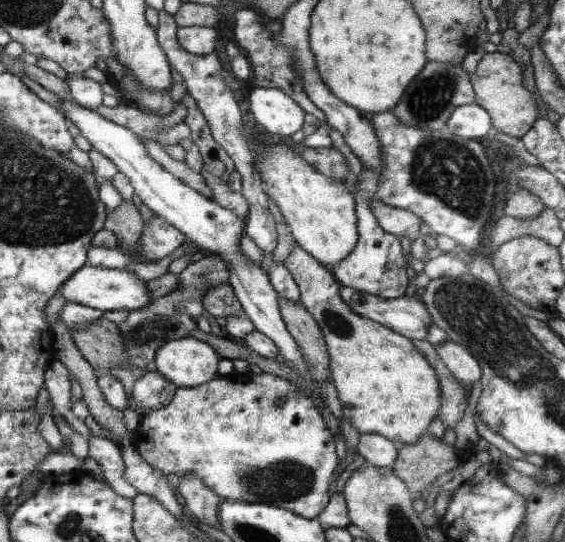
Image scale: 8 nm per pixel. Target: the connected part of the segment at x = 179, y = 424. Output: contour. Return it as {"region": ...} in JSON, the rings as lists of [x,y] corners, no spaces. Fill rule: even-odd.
{"region":[[[249,370],[242,373],[232,372],[229,376],[215,376],[207,380],[205,384],[199,384],[193,388],[172,387],[173,398],[169,403],[159,409],[148,409],[139,418],[138,426],[130,438],[130,446],[136,450],[139,457],[148,465],[159,470],[163,476],[175,474],[183,477],[186,473],[201,480],[202,484],[211,490],[219,498],[241,500],[246,504],[263,504],[276,508],[286,509],[303,519],[316,519],[321,510],[328,504],[331,488],[331,477],[336,467],[336,455],[334,452],[334,440],[327,426],[321,418],[321,414],[313,406],[310,396],[300,393],[293,383],[273,374],[263,372],[253,374]]]}

